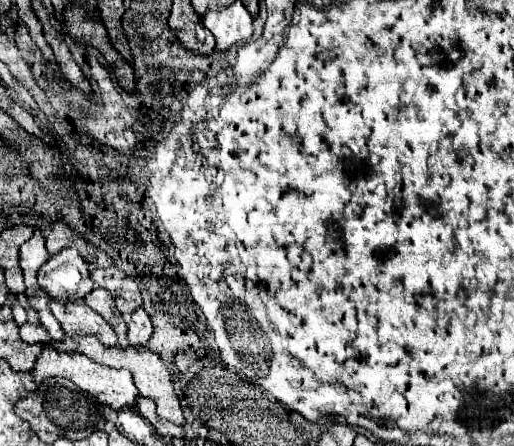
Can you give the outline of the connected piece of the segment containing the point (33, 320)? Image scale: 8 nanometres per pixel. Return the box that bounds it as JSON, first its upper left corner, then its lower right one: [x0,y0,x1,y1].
[18,293,51,343]

